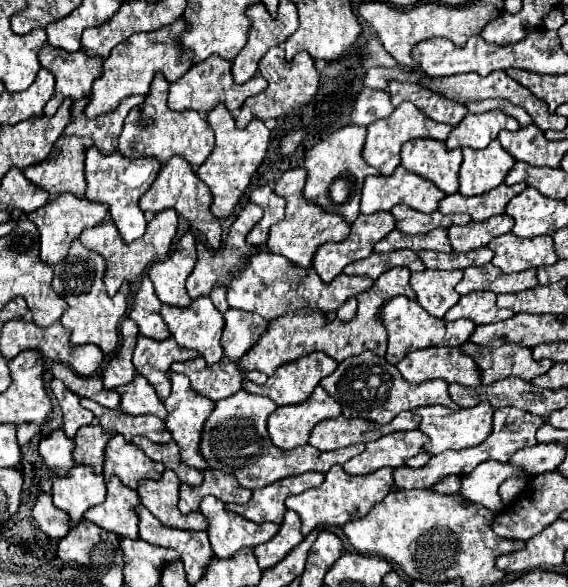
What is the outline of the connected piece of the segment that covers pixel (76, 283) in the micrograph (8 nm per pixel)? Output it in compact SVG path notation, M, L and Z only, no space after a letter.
M76 239L70 245L70 251L64 257L64 261L54 265L52 289L68 303L68 309L64 311L60 323L72 331L70 343L72 345L94 343L104 353L110 353L118 345L118 323L126 315L126 297L130 289L128 289L128 283L122 283L118 293L114 297L108 297L102 281L104 269L106 269L106 261L92 249L84 247L80 239Z

